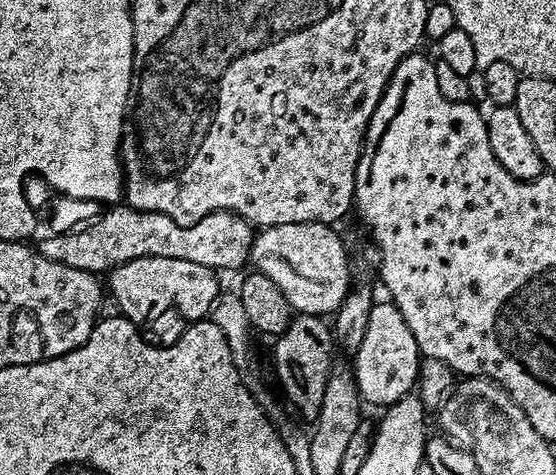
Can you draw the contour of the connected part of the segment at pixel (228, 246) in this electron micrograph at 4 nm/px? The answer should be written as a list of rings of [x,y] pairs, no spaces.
[[[125,204],[114,205],[84,228],[73,229],[77,230],[70,234],[53,234],[50,238],[43,239],[39,252],[49,260],[98,276],[131,260],[155,256],[171,260],[191,260],[191,264],[203,264],[208,270],[222,272],[221,270],[229,270],[232,266],[241,266],[250,261],[255,237],[254,227],[228,210],[208,214],[203,220],[184,226],[171,220],[171,216],[166,214],[135,210]]]

